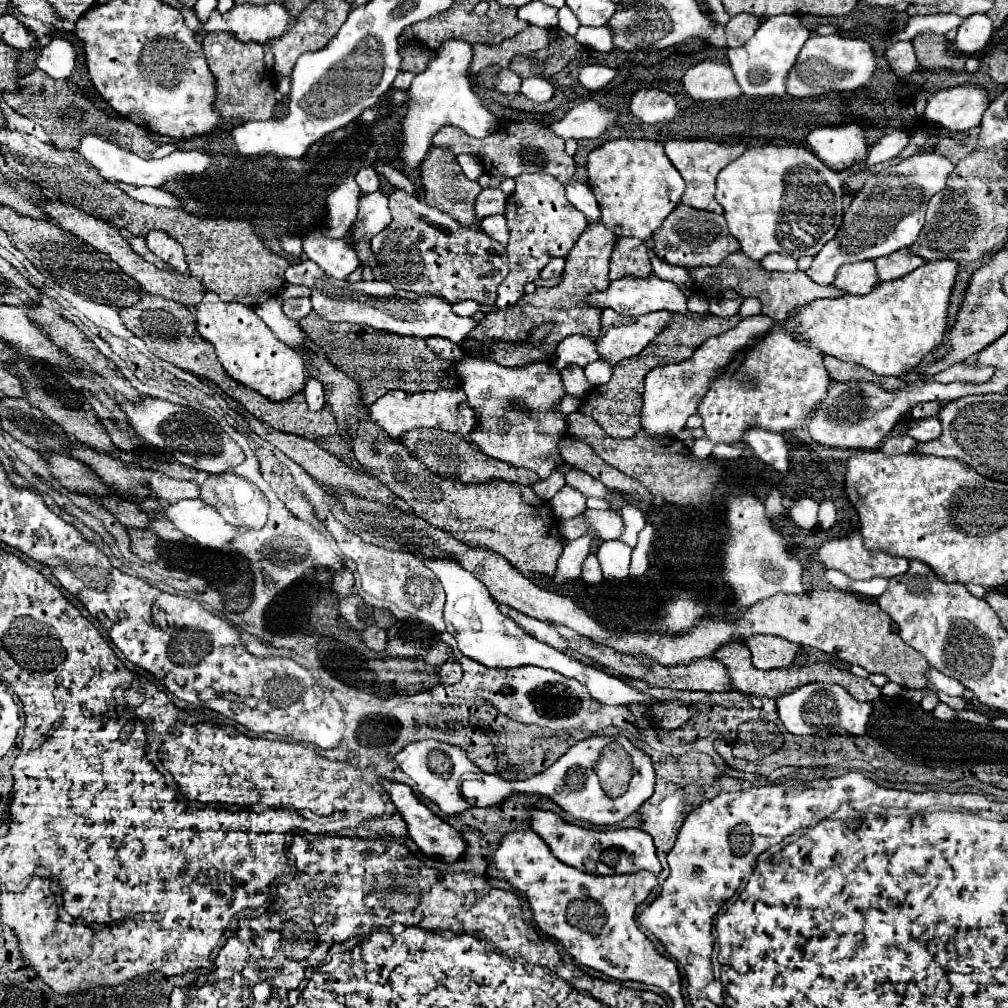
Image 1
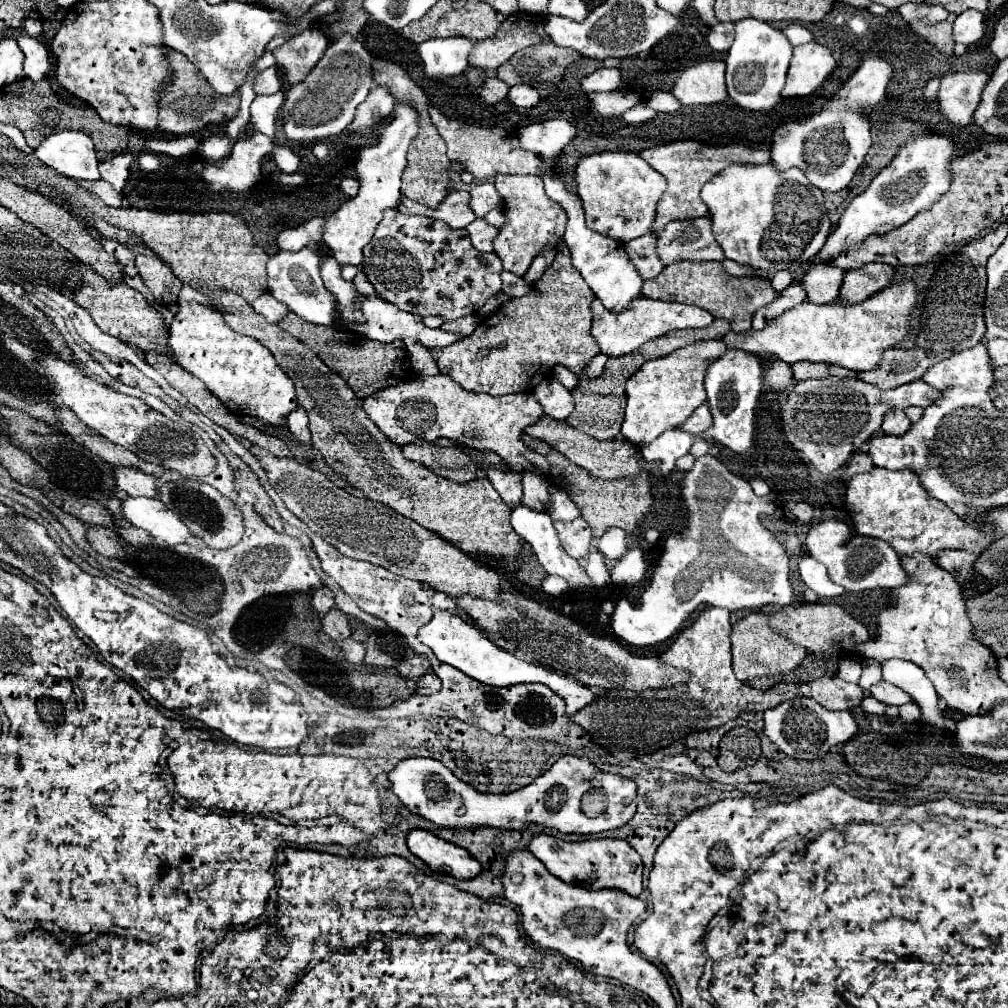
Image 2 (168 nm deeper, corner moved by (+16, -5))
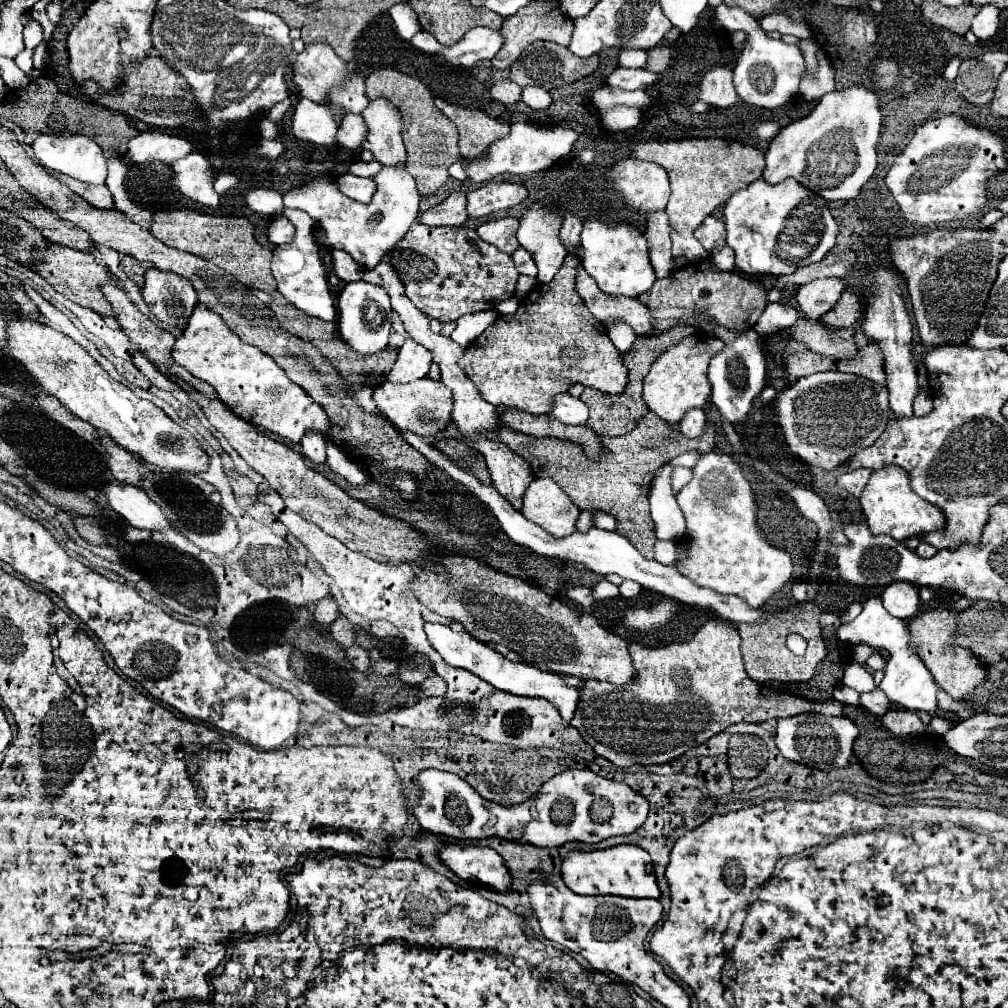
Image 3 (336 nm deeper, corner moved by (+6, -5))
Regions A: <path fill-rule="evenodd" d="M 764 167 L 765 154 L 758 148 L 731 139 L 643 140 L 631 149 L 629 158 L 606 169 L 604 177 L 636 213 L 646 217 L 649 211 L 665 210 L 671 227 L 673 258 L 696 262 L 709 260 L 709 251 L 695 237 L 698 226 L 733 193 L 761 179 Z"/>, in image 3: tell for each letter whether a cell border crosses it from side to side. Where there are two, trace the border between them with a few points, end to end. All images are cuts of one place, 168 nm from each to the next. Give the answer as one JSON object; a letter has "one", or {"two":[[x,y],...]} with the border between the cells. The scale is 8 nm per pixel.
{"A":{"two":[[629,158],[650,160],[665,171],[670,185],[670,195],[665,209]]}}

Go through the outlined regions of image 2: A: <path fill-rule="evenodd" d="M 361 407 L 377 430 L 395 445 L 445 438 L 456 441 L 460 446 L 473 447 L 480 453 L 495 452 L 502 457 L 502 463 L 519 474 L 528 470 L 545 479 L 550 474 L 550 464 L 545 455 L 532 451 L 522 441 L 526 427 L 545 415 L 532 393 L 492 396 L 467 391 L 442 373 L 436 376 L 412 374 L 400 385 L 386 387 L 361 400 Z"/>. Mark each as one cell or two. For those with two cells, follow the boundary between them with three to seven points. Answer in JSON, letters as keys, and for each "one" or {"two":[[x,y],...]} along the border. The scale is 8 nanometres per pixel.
{"A":"one"}

